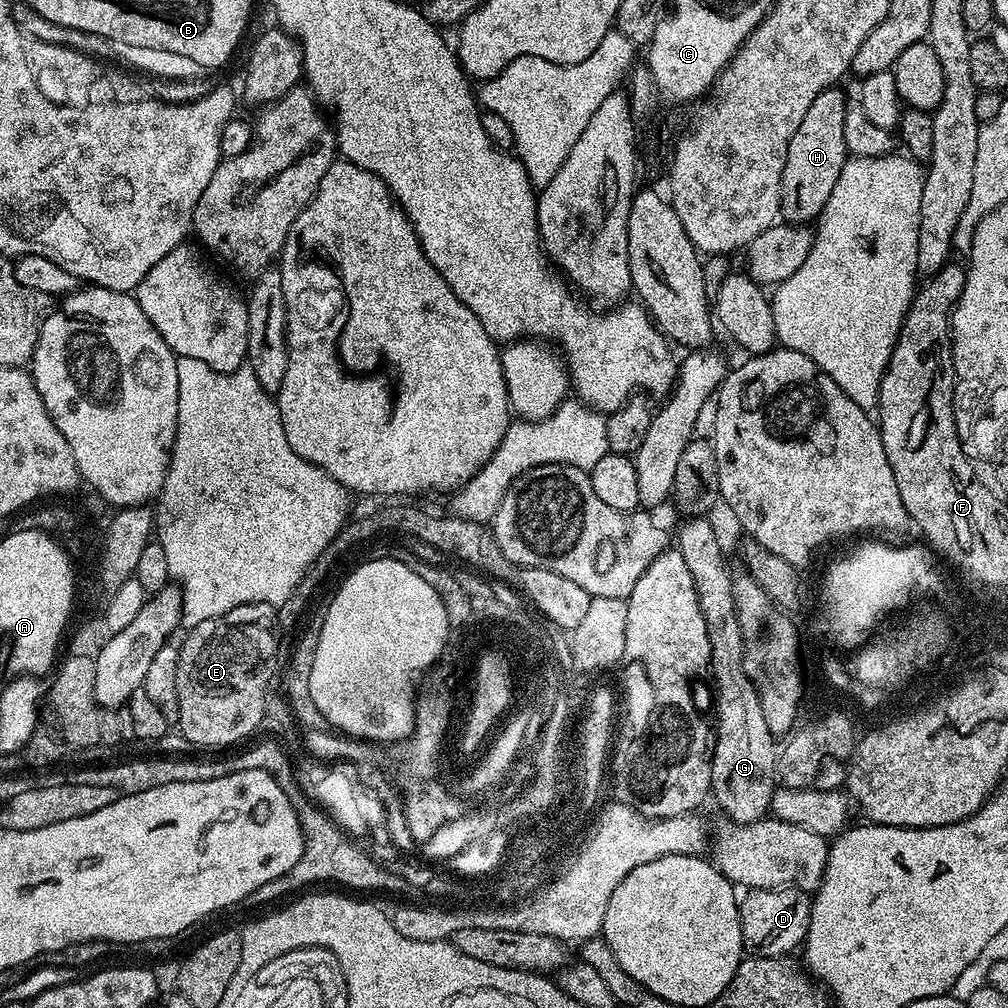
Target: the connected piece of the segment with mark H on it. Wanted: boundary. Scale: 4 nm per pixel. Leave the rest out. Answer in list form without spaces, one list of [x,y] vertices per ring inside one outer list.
[[[833,86],[822,90],[814,98],[810,110],[802,117],[794,138],[790,138],[790,150],[786,150],[786,166],[782,169],[780,214],[789,224],[807,224],[815,221],[824,211],[830,194],[842,174],[842,166],[850,159],[846,146],[846,110],[850,103],[844,97],[843,87]]]

